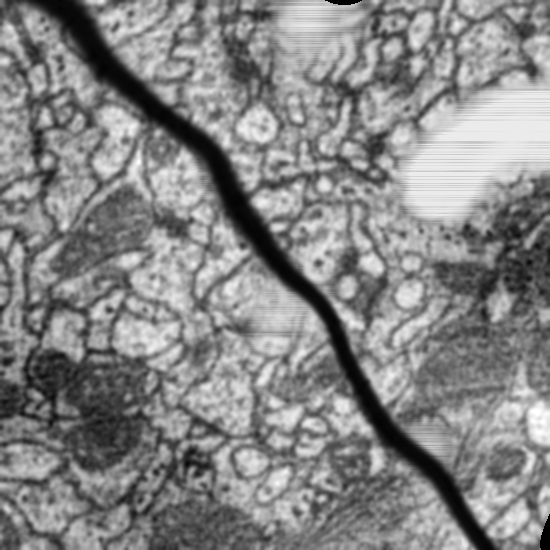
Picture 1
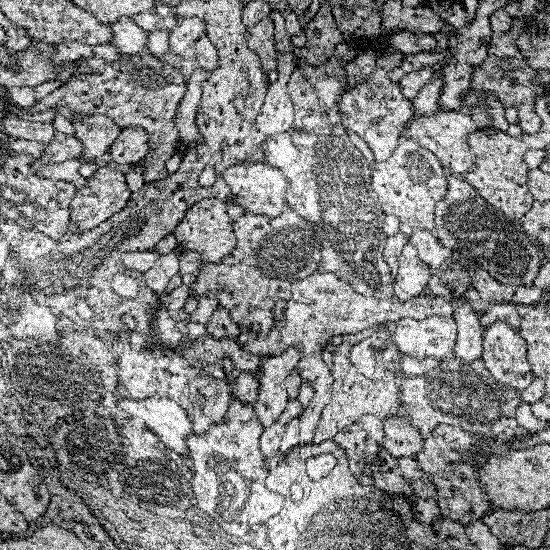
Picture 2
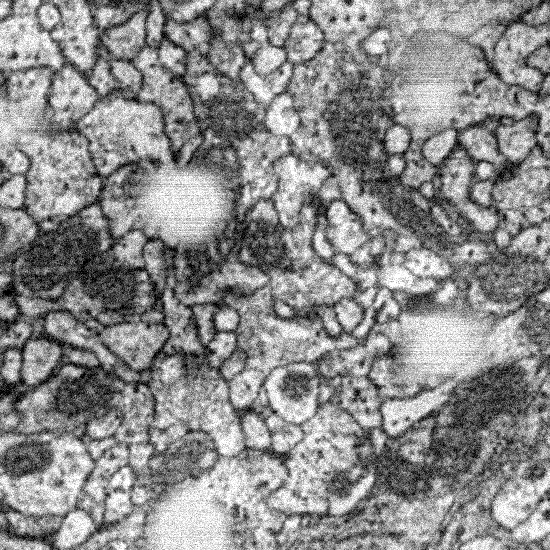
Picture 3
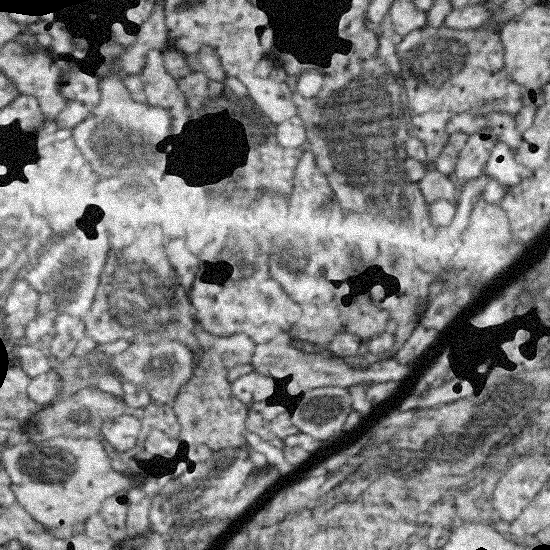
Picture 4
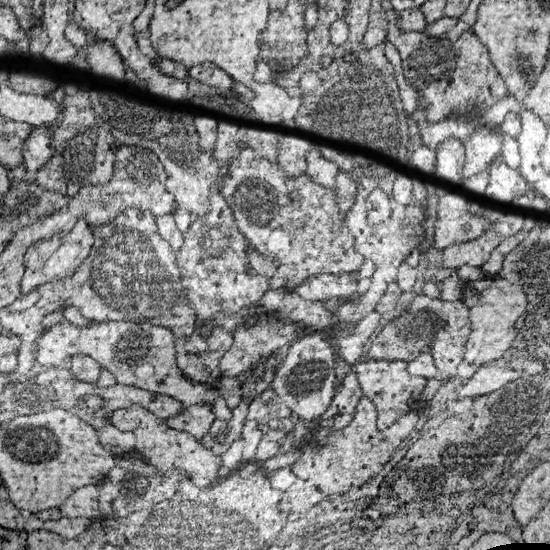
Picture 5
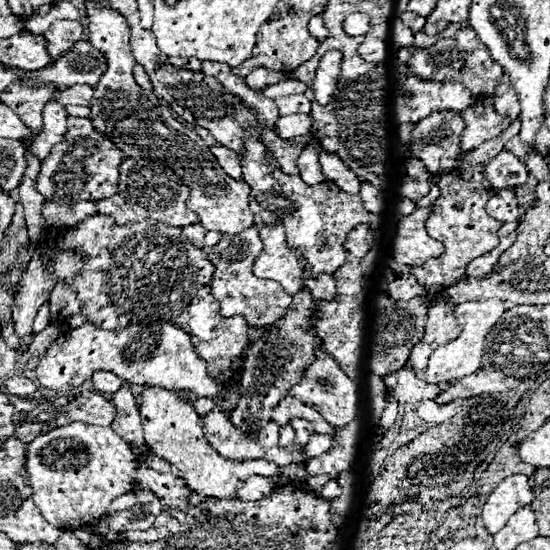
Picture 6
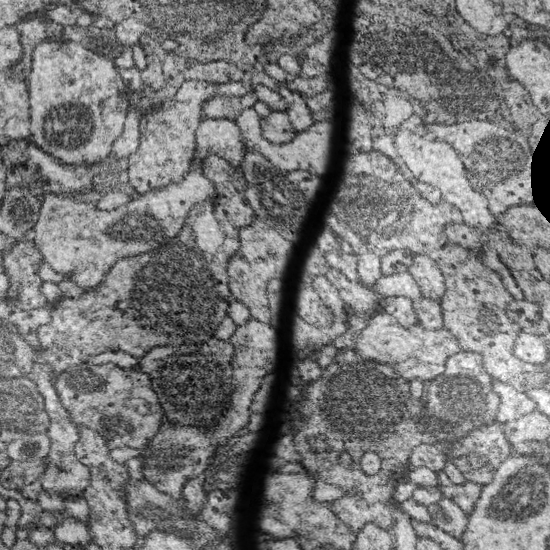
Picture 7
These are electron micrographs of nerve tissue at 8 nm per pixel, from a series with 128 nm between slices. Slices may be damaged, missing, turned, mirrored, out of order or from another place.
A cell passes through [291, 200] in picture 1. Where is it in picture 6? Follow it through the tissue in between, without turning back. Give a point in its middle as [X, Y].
[310, 171]

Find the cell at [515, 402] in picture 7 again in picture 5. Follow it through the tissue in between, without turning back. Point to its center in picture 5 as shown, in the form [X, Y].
[480, 151]

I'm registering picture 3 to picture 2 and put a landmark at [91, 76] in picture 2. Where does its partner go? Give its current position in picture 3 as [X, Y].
[466, 64]

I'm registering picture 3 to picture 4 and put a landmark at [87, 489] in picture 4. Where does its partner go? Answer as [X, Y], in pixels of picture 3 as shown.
[71, 483]

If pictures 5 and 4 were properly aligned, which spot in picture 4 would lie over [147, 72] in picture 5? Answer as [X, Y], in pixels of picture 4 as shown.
[154, 70]

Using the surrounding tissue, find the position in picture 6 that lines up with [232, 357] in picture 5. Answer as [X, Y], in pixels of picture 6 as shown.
[244, 345]

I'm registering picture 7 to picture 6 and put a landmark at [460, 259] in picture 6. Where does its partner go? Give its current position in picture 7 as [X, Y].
[458, 268]

